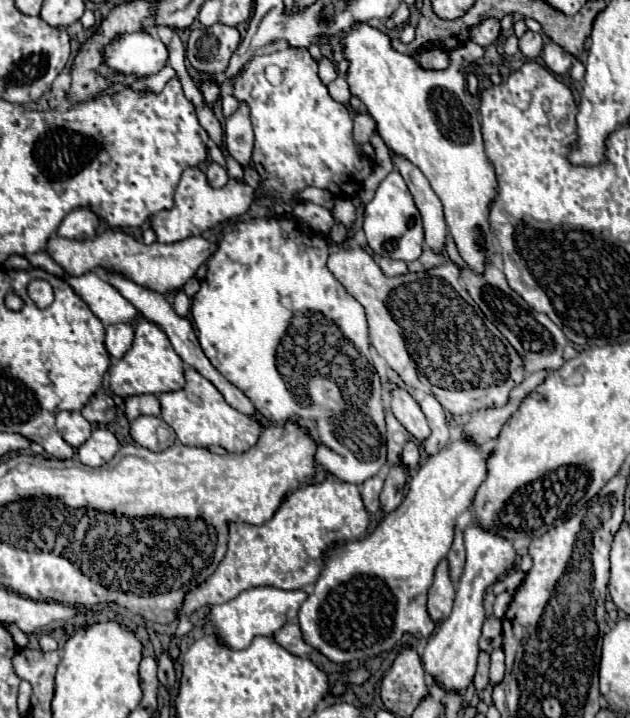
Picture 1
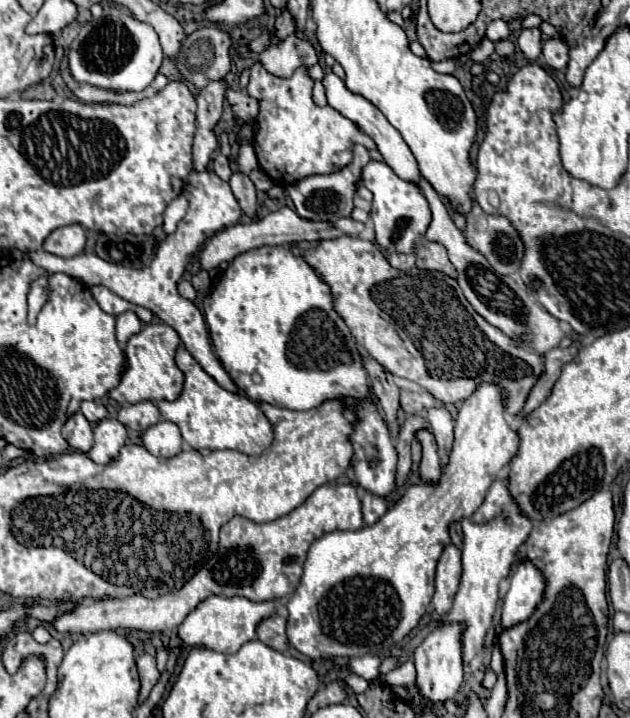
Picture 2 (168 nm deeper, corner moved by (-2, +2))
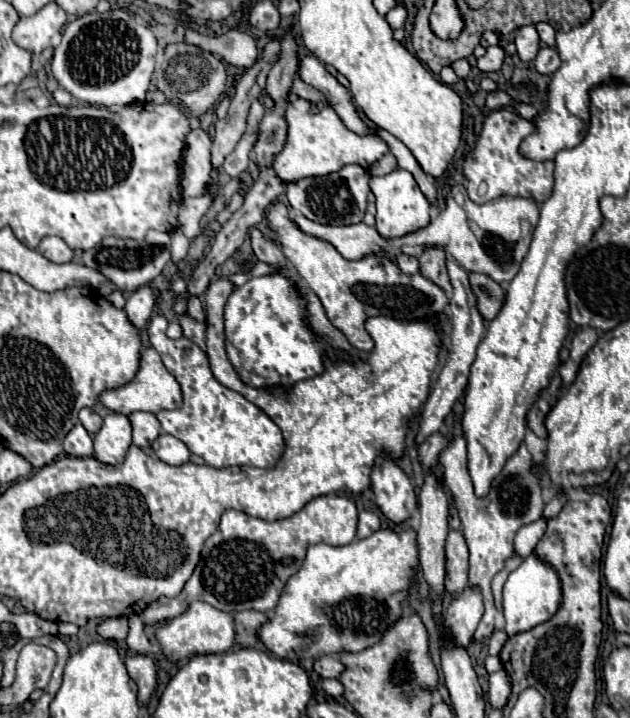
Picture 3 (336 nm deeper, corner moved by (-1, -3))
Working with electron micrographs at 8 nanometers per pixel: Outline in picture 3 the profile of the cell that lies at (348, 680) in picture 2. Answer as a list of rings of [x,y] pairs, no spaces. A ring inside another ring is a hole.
[[[322,679],[322,687],[332,697],[340,697],[344,693],[344,685],[338,679]]]

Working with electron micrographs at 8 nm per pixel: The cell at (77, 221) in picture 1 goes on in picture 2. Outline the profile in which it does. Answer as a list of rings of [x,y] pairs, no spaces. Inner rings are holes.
[[[63,226],[53,230],[47,240],[43,242],[43,248],[51,254],[57,254],[61,258],[71,258],[75,254],[81,254],[85,248],[85,232],[81,226]]]

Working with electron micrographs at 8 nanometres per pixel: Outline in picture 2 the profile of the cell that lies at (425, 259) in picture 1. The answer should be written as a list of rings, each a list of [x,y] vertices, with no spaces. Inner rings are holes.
[[[425,242],[423,248],[417,252],[417,268],[423,270],[437,270],[451,278],[457,278],[455,266],[447,258],[447,250],[437,242]]]

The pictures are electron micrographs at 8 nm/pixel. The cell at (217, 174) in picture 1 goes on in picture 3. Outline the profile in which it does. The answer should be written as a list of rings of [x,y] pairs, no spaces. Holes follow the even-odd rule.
[[[244,135],[242,141],[238,143],[238,147],[226,155],[224,163],[222,163],[222,169],[230,175],[230,177],[238,177],[242,171],[248,169],[248,161],[250,161],[250,151],[254,147],[254,141],[256,141],[256,135]]]

